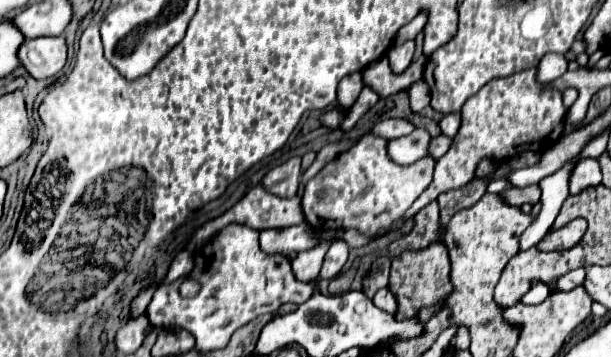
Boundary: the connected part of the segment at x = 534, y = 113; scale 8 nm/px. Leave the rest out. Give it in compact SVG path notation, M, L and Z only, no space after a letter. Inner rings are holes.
M526 69L504 79L492 79L492 83L486 83L480 93L464 103L462 125L452 139L452 147L444 157L436 161L432 183L416 199L404 219L416 215L440 193L466 185L474 177L476 167L482 159L504 161L524 149L532 149L538 153L546 151L556 139L562 137L564 121L566 107L562 103L562 93L556 89L544 89L544 85L536 81L536 69Z

